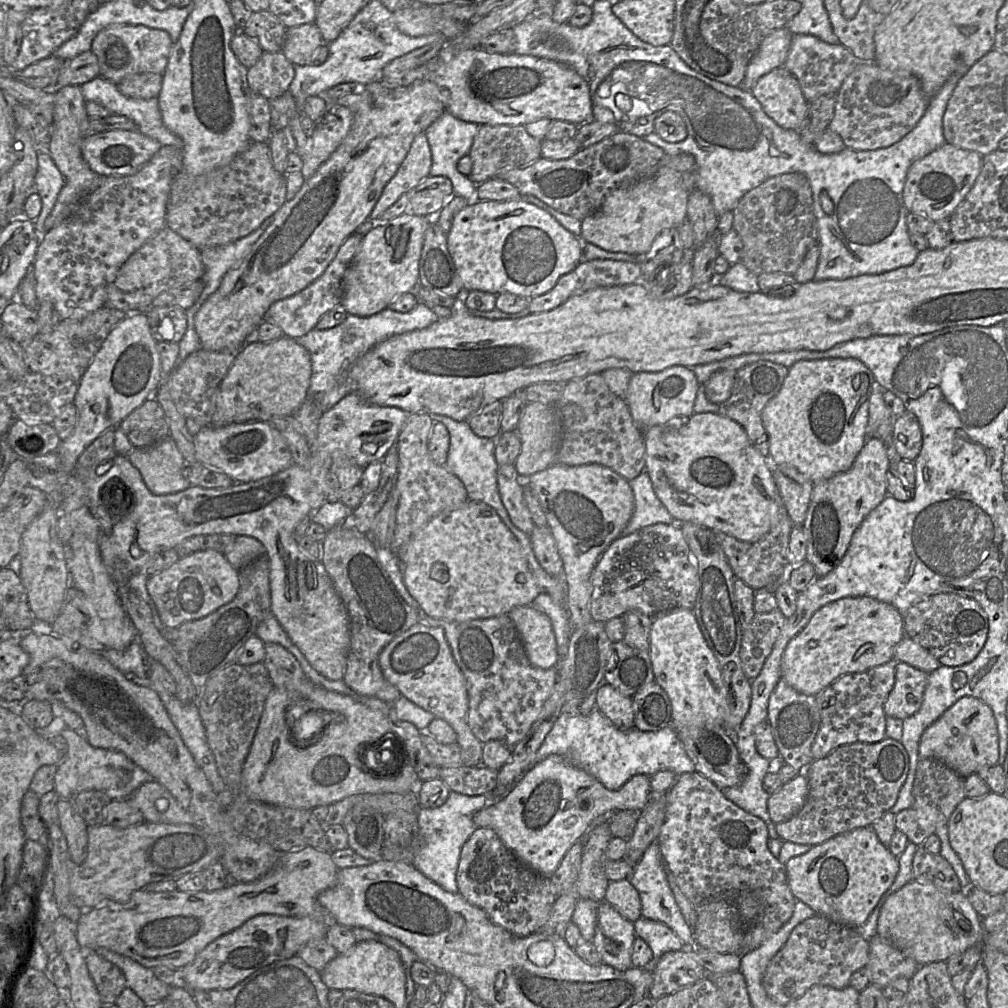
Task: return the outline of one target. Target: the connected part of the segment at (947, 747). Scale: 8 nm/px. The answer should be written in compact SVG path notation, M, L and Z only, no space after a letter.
M960 698L925 729L919 743L919 756L920 759L939 759L963 778L977 773L984 767L998 764L999 736L992 709L978 698Z

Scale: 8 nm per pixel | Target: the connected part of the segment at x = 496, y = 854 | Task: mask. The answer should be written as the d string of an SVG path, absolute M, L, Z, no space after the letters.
M477 828L463 845L456 874L459 893L472 905L484 910L490 920L515 936L528 936L548 920L558 894L551 877L543 876L522 863L490 828Z

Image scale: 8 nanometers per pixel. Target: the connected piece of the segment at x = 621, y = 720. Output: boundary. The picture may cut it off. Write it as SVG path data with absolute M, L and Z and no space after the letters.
M602 683L596 691L596 708L618 729L634 727L632 698L622 695L607 683Z

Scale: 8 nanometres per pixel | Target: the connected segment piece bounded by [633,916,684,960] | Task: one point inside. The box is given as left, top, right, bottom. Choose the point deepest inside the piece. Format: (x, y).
(661, 939)

